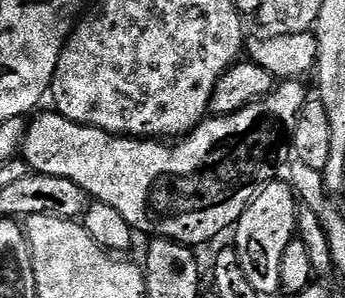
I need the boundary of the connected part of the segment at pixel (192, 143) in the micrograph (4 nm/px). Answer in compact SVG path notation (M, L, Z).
M283 80L263 100L244 106L231 116L214 116L203 120L189 134L171 143L174 144L171 148L166 142L114 136L90 124L77 124L64 118L57 110L39 111L29 121L31 124L25 125L20 156L30 167L31 173L68 178L83 188L91 201L112 206L112 210L117 210L135 233L147 232L150 238L199 246L216 239L221 232L229 233L254 197L277 177L274 175L282 159L284 164L288 156L296 118L308 99L304 85L302 80Z

